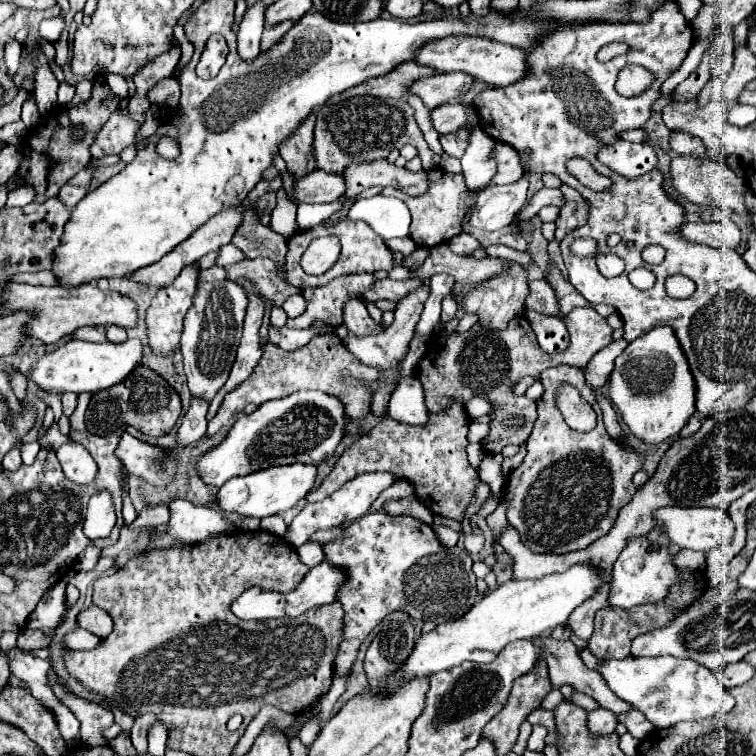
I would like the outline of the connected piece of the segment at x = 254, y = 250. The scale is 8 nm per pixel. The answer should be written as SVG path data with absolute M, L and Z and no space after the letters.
M249 208L244 212L244 220L238 228L238 232L232 238L232 244L236 244L246 258L258 258L258 256L266 256L272 258L276 262L276 270L278 276L282 278L284 274L284 254L286 254L286 240L276 234L274 230L269 230L265 227L256 230L257 225L260 223L260 215Z

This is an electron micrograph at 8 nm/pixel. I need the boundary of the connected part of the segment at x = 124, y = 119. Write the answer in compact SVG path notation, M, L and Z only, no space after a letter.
M114 112L110 120L102 126L100 134L96 136L94 146L90 148L92 158L102 158L106 154L120 154L124 148L136 142L136 134L138 134L138 124L132 118Z

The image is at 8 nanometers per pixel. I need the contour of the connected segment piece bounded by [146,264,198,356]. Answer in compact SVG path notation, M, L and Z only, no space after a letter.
M186 266L180 276L176 278L176 282L172 282L172 286L160 288L154 296L154 308L146 310L146 336L150 342L150 350L158 356L170 356L178 350L180 344L180 334L182 334L182 320L186 316L186 312L192 308L192 298L196 292L196 284L198 284L198 268Z

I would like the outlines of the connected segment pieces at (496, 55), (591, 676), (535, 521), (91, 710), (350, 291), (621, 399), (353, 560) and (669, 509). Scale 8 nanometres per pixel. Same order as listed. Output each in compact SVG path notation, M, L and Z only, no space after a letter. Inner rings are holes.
M446 36L436 42L426 42L420 50L416 50L414 62L420 66L430 66L438 74L442 72L464 72L476 80L482 80L490 86L508 86L524 78L524 52L516 46L508 46L490 38L472 38L472 36Z
M538 636L538 638L534 638L532 642L534 642L536 646L544 646L544 658L548 658L550 678L552 678L552 684L556 686L556 690L552 690L552 694L548 694L548 698L544 698L542 708L552 710L552 708L554 708L554 706L564 698L564 696L558 692L558 688L560 688L562 684L570 684L574 690L592 696L592 698L594 698L602 708L612 710L614 714L624 714L624 712L628 712L628 710L632 708L628 702L620 700L616 694L612 694L612 690L608 690L604 678L600 678L600 674L598 674L596 670L588 670L588 668L584 666L584 662L582 662L580 656L578 656L578 648L572 644L572 640L560 642L560 640L554 640L552 636Z
M558 364L544 370L540 380L544 384L544 394L536 402L538 420L526 442L528 452L520 468L508 476L510 482L506 482L506 516L508 522L520 532L522 544L532 552L564 554L582 550L596 538L608 534L616 522L616 514L632 500L636 492L632 476L642 468L644 454L608 436L602 424L600 408L580 368ZM562 382L574 384L582 398L594 408L598 426L592 432L576 432L564 422L562 416L558 416L554 390Z
M56 682L54 686L54 694L72 710L72 714L76 714L76 718L80 720L82 728L80 728L80 736L84 746L104 746L106 738L102 736L102 730L108 728L114 722L114 716L108 708L96 704L96 702L86 702L82 698L78 698L72 692L64 690L64 684Z
M360 272L360 274L348 274L334 278L330 284L322 288L308 288L304 290L304 298L308 302L308 308L302 316L288 320L288 328L308 328L308 318L318 318L328 322L330 326L340 326L342 324L342 302L348 298L356 298L368 286L372 286L376 278L372 272Z
M656 326L642 334L616 358L610 378L610 400L622 414L636 438L658 444L676 438L686 420L694 414L696 382L680 342L670 326Z
M368 512L362 518L342 528L342 536L322 544L326 562L344 570L346 580L340 586L336 600L344 608L344 630L342 640L338 644L338 654L334 660L336 672L334 676L344 676L358 658L358 648L370 634L370 630L390 612L404 610L416 620L430 620L434 624L450 622L452 618L460 618L462 610L470 610L476 598L476 576L472 572L472 558L464 548L446 548L436 538L432 526L410 518L410 516L388 516L386 512Z
M664 506L654 512L656 526L668 536L668 540L680 548L708 552L716 546L726 546L734 536L734 522L730 520L726 510L720 508L680 508L680 506Z

